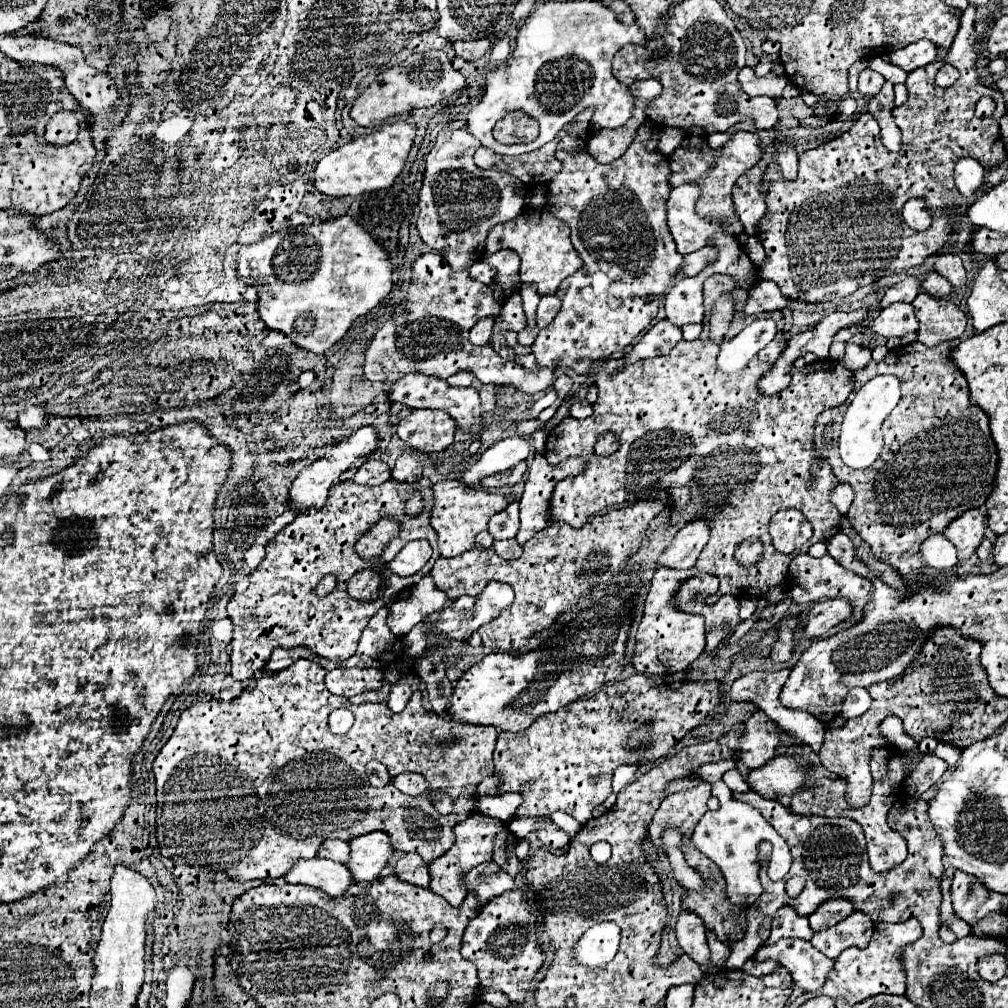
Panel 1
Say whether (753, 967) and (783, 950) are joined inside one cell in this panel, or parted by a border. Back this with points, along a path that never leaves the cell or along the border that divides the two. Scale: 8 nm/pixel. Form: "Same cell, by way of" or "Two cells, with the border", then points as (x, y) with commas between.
Two cells, with the border (753, 958), (757, 959), (758, 961), (776, 960), (780, 962), (781, 966)

